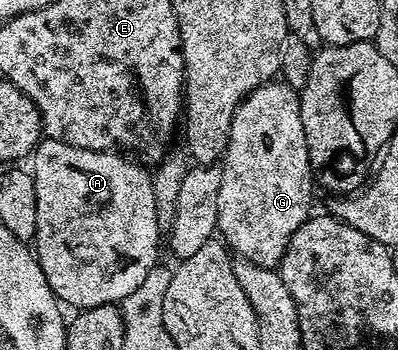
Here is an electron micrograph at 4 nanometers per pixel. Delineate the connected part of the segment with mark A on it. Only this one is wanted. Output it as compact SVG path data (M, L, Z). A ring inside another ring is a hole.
M41 138L36 150L30 156L30 174L34 181L34 193L38 201L38 238L34 243L34 254L37 261L42 265L42 273L46 273L46 281L56 292L56 298L61 304L72 306L72 309L83 309L87 306L97 307L107 303L116 305L123 301L134 289L142 284L146 275L150 273L152 267L157 266L156 251L152 248L152 239L159 237L162 227L154 221L155 197L153 176L147 166L141 165L135 158L125 157L116 151L91 151L74 147L69 143L54 141L53 139Z

